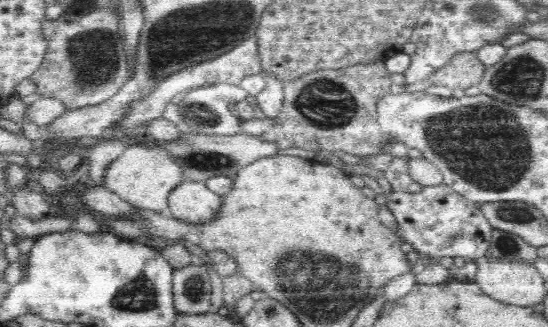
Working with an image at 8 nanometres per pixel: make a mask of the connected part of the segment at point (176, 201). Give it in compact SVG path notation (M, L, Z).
M181 182L168 197L168 207L175 219L200 224L211 221L222 206L223 196L211 191L205 182Z

